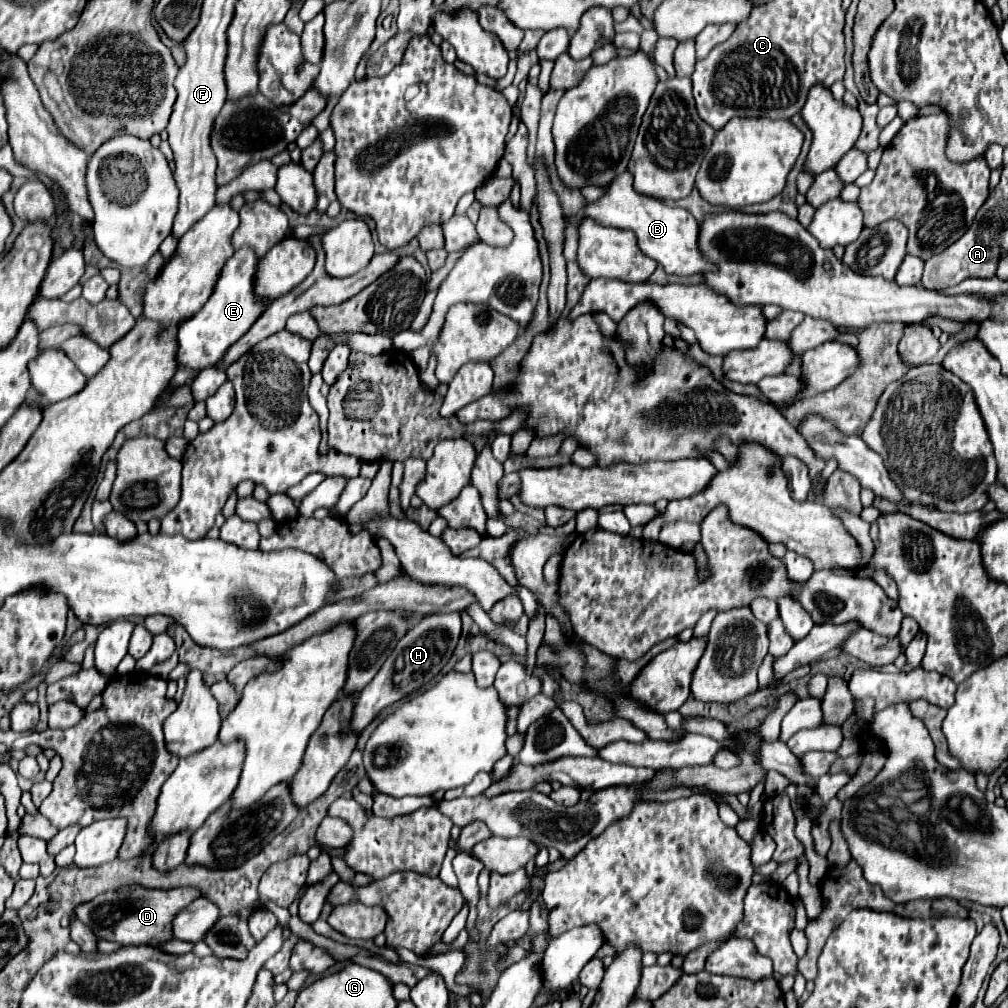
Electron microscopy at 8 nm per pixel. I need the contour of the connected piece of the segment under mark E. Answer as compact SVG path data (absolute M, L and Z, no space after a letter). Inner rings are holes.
M249 249L235 251L235 255L227 259L205 307L201 307L201 311L193 315L189 323L181 323L177 331L177 343L179 343L177 357L175 357L177 369L185 367L191 371L201 371L207 367L215 367L217 363L223 361L227 349L233 343L237 343L257 321L257 317L263 313L267 301L259 299L253 293L253 275L255 275L257 261L259 261L257 255L253 255L253 251Z

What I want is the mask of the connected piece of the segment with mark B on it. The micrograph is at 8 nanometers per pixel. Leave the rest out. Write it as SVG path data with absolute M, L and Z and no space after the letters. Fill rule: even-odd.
M629 171L619 173L607 187L603 187L603 195L597 201L589 201L585 207L585 215L591 217L599 225L631 229L637 235L637 243L641 251L655 259L667 273L673 275L701 275L707 269L715 269L707 263L699 249L697 249L697 233L699 223L697 219L679 207L669 207L663 201L643 195L633 189L633 175Z

